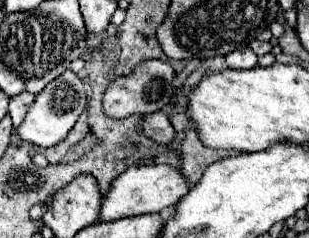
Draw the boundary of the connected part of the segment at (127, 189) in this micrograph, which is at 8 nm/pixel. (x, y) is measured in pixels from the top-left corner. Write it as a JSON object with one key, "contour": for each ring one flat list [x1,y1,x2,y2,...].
{"contour":[[156,164,132,166,112,180,108,194,102,198,98,222,112,222,126,216,160,212,166,206,174,206,188,190,190,190,190,184,184,180,180,170,172,166,156,166]]}

